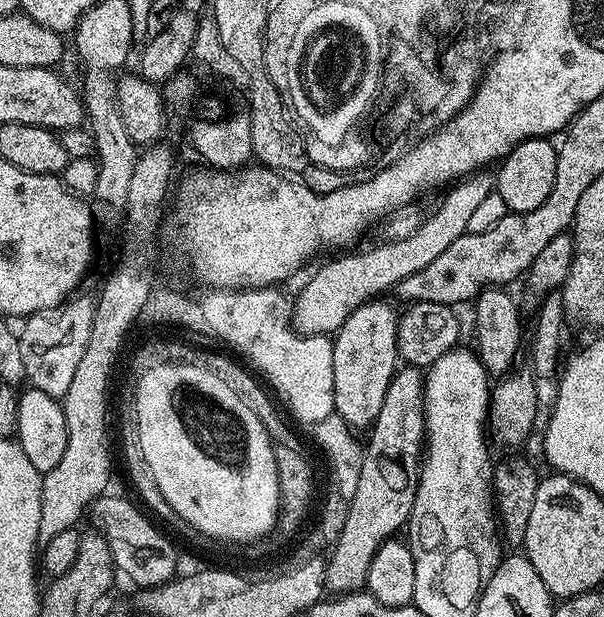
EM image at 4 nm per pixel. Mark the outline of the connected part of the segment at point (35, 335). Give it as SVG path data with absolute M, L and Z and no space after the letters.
M74 294L59 306L34 312L22 323L25 325L19 328L25 380L32 387L43 390L43 394L65 397L75 379L75 370L87 351L87 342L91 342L91 328L97 306L93 296L81 295Z

